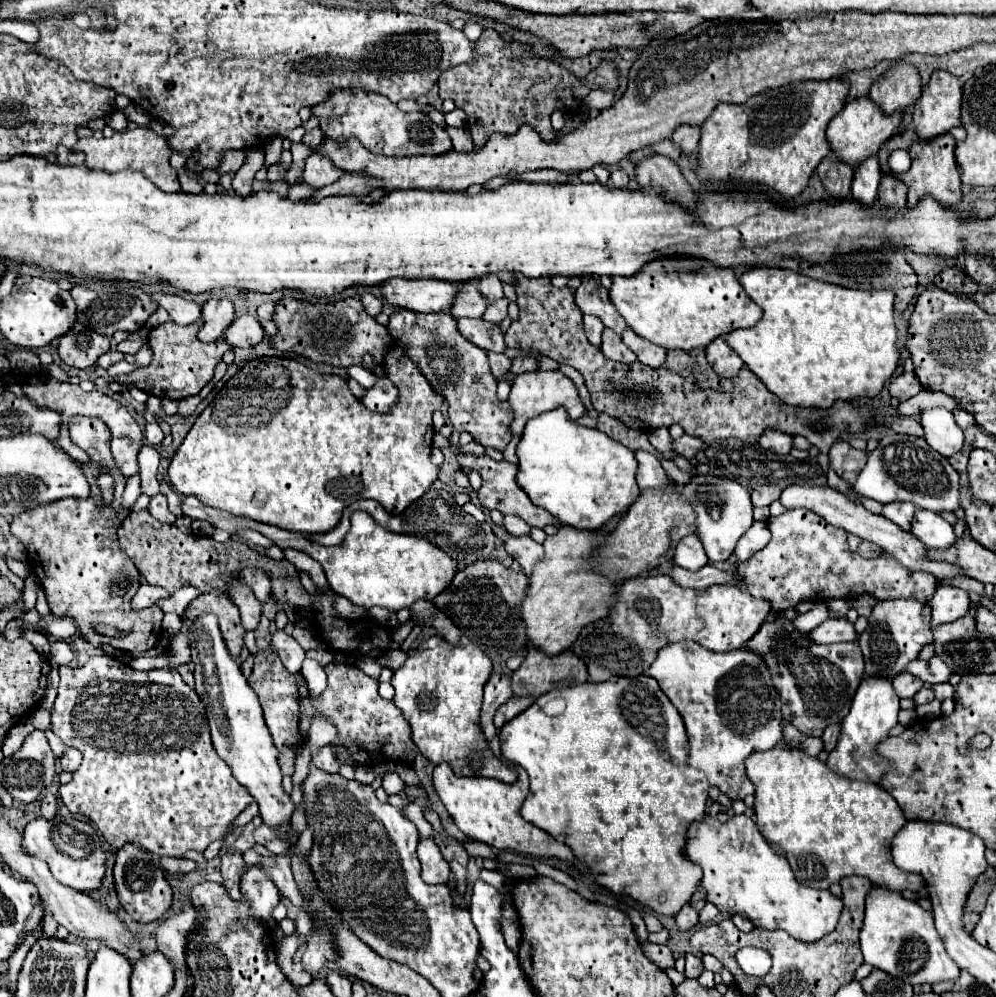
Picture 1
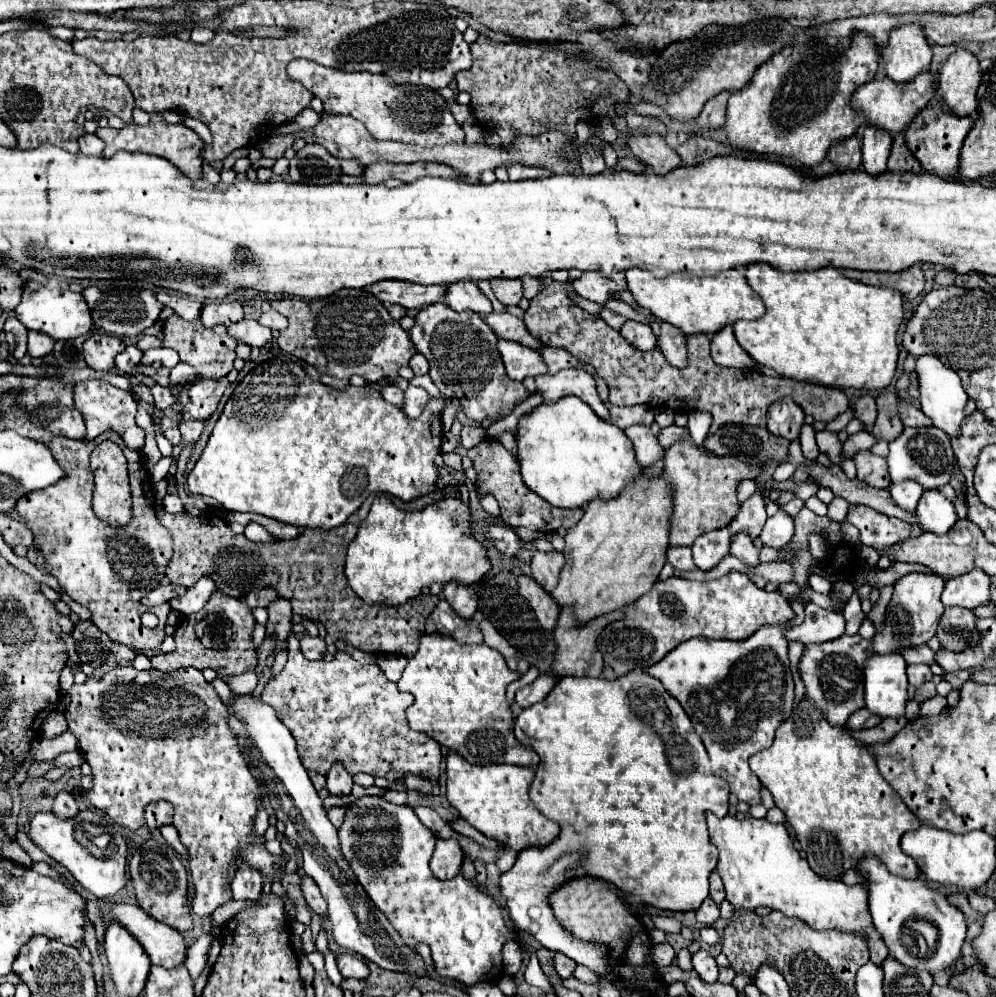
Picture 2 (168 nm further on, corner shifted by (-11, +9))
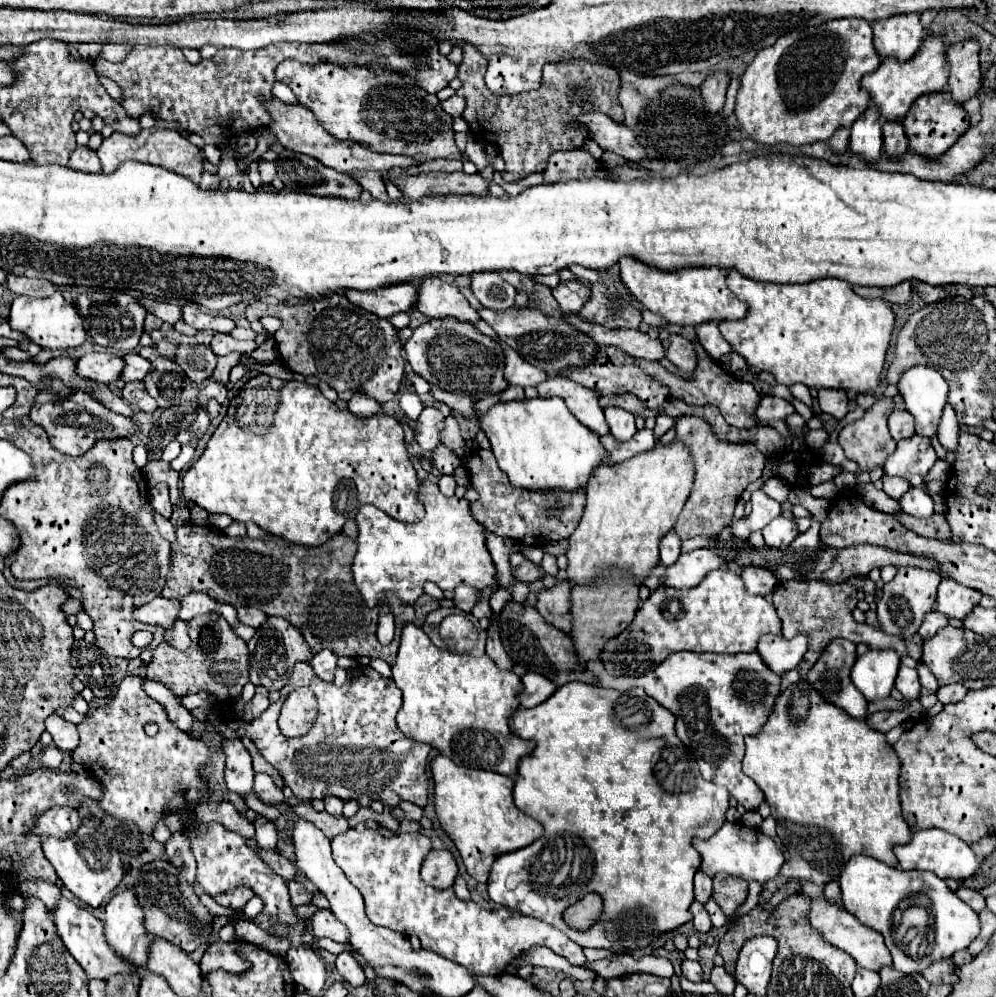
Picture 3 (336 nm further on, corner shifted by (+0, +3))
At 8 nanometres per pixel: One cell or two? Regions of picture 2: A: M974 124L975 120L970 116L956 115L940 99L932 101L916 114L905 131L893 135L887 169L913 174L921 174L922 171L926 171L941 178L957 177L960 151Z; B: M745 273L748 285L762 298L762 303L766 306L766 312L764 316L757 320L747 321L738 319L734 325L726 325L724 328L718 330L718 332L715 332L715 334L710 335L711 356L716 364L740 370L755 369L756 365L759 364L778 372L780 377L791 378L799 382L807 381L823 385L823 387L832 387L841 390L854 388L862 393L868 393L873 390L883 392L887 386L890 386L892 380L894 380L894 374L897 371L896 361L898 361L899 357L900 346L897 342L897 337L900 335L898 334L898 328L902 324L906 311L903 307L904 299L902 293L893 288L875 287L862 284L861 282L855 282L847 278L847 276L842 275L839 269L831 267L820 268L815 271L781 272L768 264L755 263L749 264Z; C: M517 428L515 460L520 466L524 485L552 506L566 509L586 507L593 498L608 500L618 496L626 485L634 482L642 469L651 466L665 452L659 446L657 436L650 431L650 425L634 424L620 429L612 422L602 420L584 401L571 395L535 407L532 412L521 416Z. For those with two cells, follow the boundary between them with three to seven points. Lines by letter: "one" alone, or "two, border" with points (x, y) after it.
A: two, border (905, 131), (904, 140), (907, 148), (923, 170)
B: two, border (733, 325), (733, 334), (739, 345), (756, 364)
C: two, border (623, 429), (623, 433), (631, 441), (635, 460), (641, 470)

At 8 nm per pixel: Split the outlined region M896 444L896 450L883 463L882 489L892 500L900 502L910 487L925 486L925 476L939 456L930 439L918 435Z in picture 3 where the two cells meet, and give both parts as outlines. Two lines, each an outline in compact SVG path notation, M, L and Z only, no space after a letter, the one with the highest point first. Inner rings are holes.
M915 435L896 444L896 450L883 463L884 475L903 478L910 487L923 488L925 476L939 457L930 439Z
M883 475L882 480L883 491L885 491L885 493L896 502L900 502L901 497L903 497L910 488L909 482L907 482L907 480L903 480L903 478Z

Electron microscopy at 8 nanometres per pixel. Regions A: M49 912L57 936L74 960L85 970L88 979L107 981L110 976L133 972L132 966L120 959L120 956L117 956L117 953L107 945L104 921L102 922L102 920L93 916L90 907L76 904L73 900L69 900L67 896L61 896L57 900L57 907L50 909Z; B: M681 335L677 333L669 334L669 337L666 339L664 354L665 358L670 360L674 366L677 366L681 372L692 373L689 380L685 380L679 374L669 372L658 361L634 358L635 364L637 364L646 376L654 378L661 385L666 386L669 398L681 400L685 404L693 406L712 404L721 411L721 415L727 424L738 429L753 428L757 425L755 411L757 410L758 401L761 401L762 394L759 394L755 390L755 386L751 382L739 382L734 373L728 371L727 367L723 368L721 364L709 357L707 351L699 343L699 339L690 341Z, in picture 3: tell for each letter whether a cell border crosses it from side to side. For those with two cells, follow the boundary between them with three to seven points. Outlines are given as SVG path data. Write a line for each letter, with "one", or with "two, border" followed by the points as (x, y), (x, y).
A: one
B: two, border (692, 341), (691, 345), (697, 359), (692, 373)

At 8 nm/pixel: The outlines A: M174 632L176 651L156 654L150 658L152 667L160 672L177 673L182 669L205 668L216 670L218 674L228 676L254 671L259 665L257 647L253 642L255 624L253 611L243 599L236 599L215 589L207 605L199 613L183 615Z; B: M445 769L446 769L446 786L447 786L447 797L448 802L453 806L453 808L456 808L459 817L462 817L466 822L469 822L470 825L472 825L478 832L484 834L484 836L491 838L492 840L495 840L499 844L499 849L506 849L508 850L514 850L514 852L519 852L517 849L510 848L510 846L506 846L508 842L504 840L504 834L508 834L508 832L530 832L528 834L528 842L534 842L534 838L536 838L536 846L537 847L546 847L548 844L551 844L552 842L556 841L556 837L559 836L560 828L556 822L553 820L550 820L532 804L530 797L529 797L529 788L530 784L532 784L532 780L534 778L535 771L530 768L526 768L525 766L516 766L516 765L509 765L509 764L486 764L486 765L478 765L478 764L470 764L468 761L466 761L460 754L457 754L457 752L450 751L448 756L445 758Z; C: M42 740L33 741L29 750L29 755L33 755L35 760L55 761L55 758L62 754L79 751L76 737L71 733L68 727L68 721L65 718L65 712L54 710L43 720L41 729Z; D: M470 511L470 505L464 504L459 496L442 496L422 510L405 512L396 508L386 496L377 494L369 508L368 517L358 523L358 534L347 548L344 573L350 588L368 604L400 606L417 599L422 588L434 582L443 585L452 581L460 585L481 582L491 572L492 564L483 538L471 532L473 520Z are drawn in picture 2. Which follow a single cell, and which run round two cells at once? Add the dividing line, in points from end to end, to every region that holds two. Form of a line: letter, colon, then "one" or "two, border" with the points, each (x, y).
A: one
B: one
C: two, border (68, 728), (63, 734), (42, 739)
D: one

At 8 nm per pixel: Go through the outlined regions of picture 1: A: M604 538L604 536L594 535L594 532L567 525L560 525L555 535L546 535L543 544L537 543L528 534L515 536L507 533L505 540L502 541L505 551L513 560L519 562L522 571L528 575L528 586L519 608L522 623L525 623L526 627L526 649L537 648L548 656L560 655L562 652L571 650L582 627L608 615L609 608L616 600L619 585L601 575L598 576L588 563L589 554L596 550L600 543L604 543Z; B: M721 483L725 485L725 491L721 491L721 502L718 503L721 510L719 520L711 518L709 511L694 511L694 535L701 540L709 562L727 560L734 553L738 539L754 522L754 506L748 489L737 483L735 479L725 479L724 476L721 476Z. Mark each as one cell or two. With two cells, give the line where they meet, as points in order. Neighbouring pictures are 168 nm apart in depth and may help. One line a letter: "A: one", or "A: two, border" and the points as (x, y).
A: two, border (542, 544), (543, 553), (533, 564), (529, 575)
B: one

